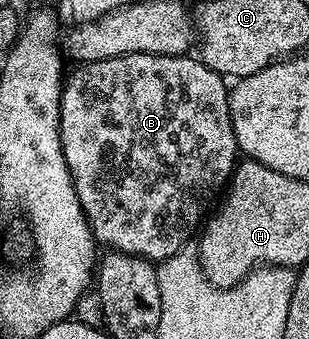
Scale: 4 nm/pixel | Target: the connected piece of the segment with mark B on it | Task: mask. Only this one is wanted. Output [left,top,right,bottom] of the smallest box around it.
[59,54,240,261]

